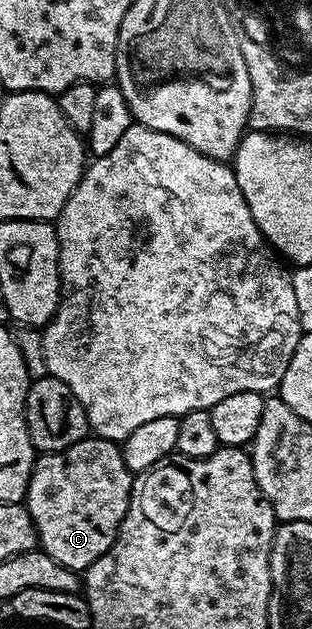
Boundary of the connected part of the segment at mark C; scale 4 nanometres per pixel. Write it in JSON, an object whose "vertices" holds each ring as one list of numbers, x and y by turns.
{"vertices":[[88,436,64,450,40,453,31,470,25,499,27,511,35,525,38,545,53,556,57,564,76,572,86,572,98,558,109,552,131,503,132,481,133,475,125,464,120,443,110,442,107,438]]}

